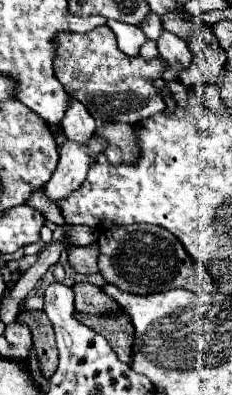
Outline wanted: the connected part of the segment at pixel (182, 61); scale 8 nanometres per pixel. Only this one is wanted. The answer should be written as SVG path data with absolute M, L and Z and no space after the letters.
M167 29L161 31L161 37L157 39L157 49L159 49L159 57L169 63L169 67L163 73L165 81L177 79L177 71L189 67L191 63L191 49L187 47L187 43L175 33L169 33Z

